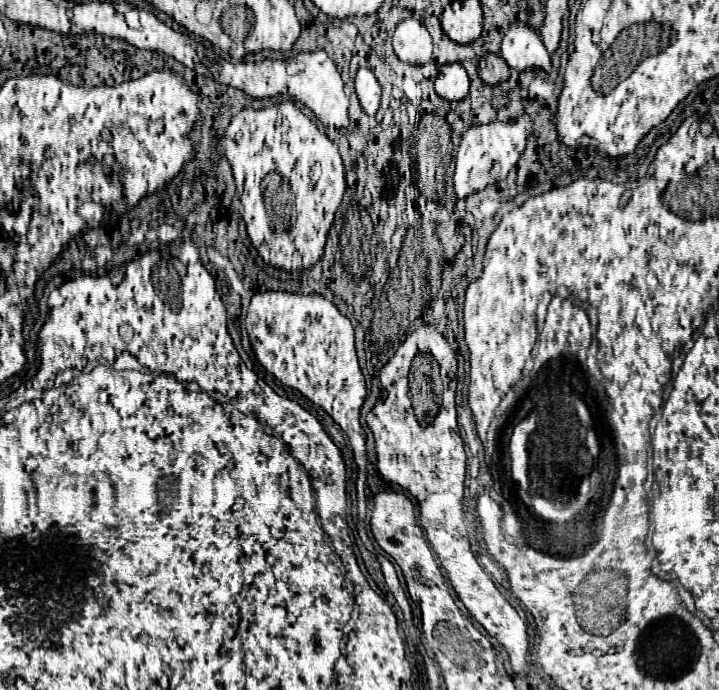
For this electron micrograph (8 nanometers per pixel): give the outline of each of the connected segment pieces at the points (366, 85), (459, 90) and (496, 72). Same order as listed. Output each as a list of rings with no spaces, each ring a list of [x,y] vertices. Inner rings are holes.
[[[361,67],[359,71],[357,71],[357,77],[355,77],[355,93],[357,93],[357,97],[359,97],[359,101],[361,101],[361,107],[363,107],[363,111],[367,113],[367,115],[375,115],[375,111],[379,109],[379,105],[373,105],[371,103],[371,91],[377,91],[379,93],[379,103],[381,103],[381,85],[379,85],[379,81],[377,81],[377,77],[373,75],[373,71],[371,69],[367,69],[367,67]]]
[[[449,63],[439,69],[435,91],[447,101],[461,101],[469,95],[469,77],[461,63]]]
[[[487,53],[485,57],[481,57],[477,69],[479,69],[479,77],[487,85],[505,83],[511,77],[509,65],[505,65],[505,61],[501,61],[501,57],[499,55],[493,55],[493,53]]]

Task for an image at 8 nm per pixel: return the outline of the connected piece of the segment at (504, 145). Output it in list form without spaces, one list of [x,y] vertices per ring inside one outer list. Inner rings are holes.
[[[523,115],[515,123],[493,121],[489,125],[471,127],[467,133],[463,133],[461,145],[455,157],[455,177],[453,177],[457,197],[465,199],[477,191],[483,191],[487,185],[499,183],[501,179],[505,179],[519,161],[519,155],[523,153],[527,135],[531,131],[533,131],[533,121],[529,115]]]

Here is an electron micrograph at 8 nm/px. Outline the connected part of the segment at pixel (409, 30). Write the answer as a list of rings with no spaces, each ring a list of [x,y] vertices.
[[[409,17],[401,21],[393,33],[395,55],[411,65],[427,65],[433,59],[433,41],[425,25]]]

